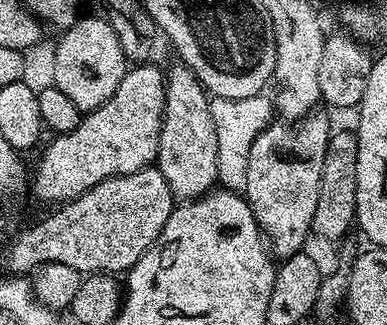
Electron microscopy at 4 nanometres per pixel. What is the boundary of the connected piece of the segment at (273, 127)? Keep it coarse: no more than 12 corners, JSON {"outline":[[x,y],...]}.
{"outline":[[328,118],[273,121],[243,195],[277,259],[310,238]]}

